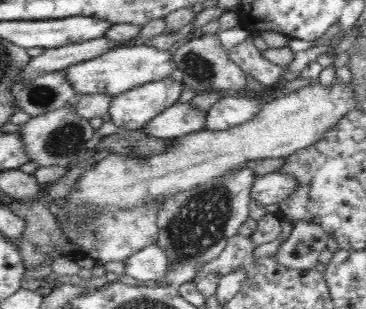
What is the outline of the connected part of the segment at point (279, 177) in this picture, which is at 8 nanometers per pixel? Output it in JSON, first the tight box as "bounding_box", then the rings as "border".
{"bounding_box":[250,172,298,206],"border":[[[279,172],[268,173],[264,177],[256,177],[252,185],[250,197],[266,206],[271,203],[281,202],[298,189],[296,176],[280,174]]]}

